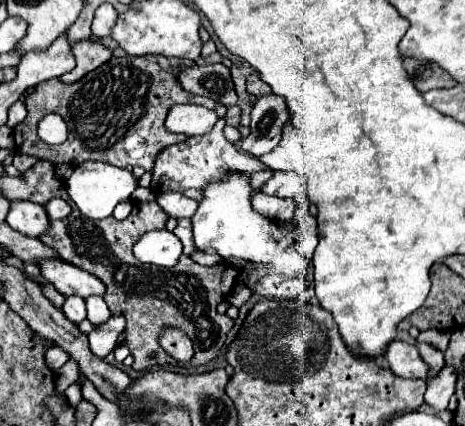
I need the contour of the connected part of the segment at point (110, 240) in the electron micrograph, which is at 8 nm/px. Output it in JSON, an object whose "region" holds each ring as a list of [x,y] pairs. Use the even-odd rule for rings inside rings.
{"region":[[[134,202],[132,212],[126,220],[116,220],[108,216],[104,220],[82,218],[80,210],[72,206],[70,216],[64,220],[52,220],[46,234],[40,236],[42,242],[54,246],[60,258],[94,274],[106,284],[106,304],[112,314],[126,314],[126,330],[120,334],[120,342],[130,348],[134,356],[134,370],[146,370],[152,366],[172,366],[172,360],[154,360],[154,354],[162,354],[158,346],[158,328],[178,326],[194,342],[192,368],[212,360],[224,346],[226,334],[234,326],[234,320],[220,316],[216,306],[220,300],[232,292],[236,278],[240,274],[238,266],[226,266],[226,262],[214,264],[210,268],[198,266],[189,256],[181,255],[178,264],[170,270],[160,266],[142,266],[132,256],[132,244],[138,234],[148,230],[164,229],[168,214],[158,206],[158,202]],[[186,302],[194,302],[186,312]]]}

